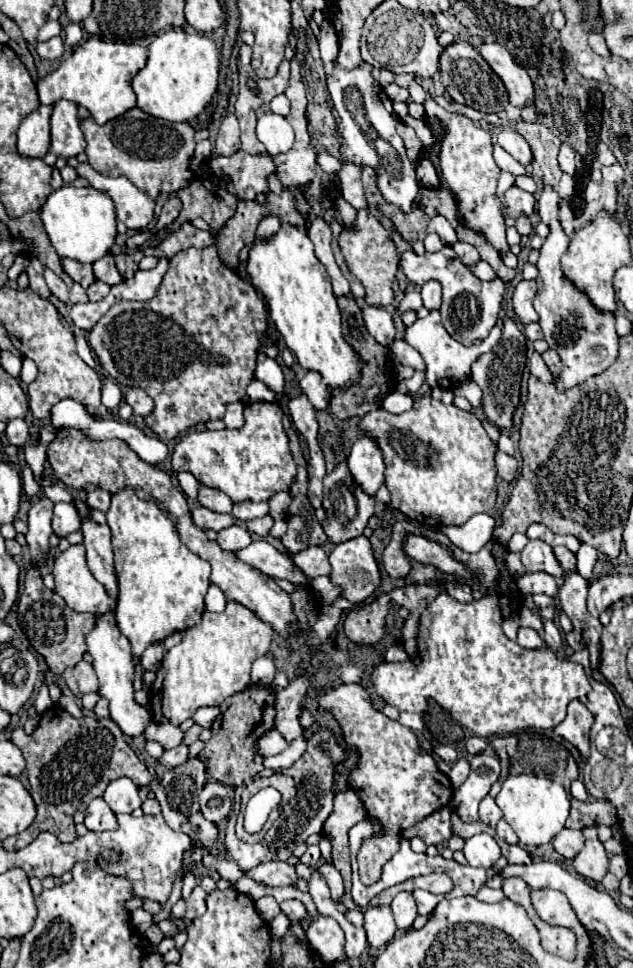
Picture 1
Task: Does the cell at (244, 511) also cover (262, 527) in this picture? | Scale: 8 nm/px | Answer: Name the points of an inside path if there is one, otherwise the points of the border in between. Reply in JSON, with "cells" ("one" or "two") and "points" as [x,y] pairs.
{"cells":"two","points":[[245,524],[249,520],[254,520],[255,518],[262,518],[263,516],[268,515]]}

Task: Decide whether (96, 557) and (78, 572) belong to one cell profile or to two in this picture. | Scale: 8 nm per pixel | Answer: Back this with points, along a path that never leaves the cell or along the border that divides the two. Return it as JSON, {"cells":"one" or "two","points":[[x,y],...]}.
{"cells":"two","points":[[82,543],[86,548],[86,563],[89,570],[101,584],[105,585],[106,591],[111,596],[116,597]]}

